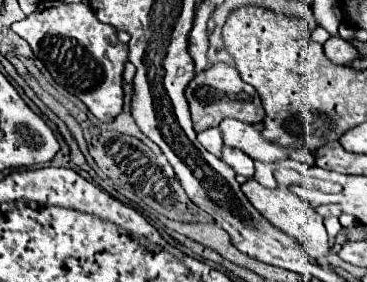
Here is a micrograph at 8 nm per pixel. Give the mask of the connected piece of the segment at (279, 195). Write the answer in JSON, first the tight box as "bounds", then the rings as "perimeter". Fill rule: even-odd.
{"bounds":[241,178,329,260],"perimeter":[[[249,178],[245,184],[241,184],[243,194],[247,196],[247,200],[251,200],[253,208],[265,216],[271,224],[275,224],[275,228],[279,228],[281,232],[287,232],[287,236],[299,240],[305,248],[305,252],[315,258],[315,260],[325,260],[329,254],[329,234],[323,226],[323,218],[311,208],[311,204],[307,204],[303,198],[293,196],[287,188],[275,188],[269,190],[265,186],[261,186],[259,182],[255,182],[253,178]]]}

